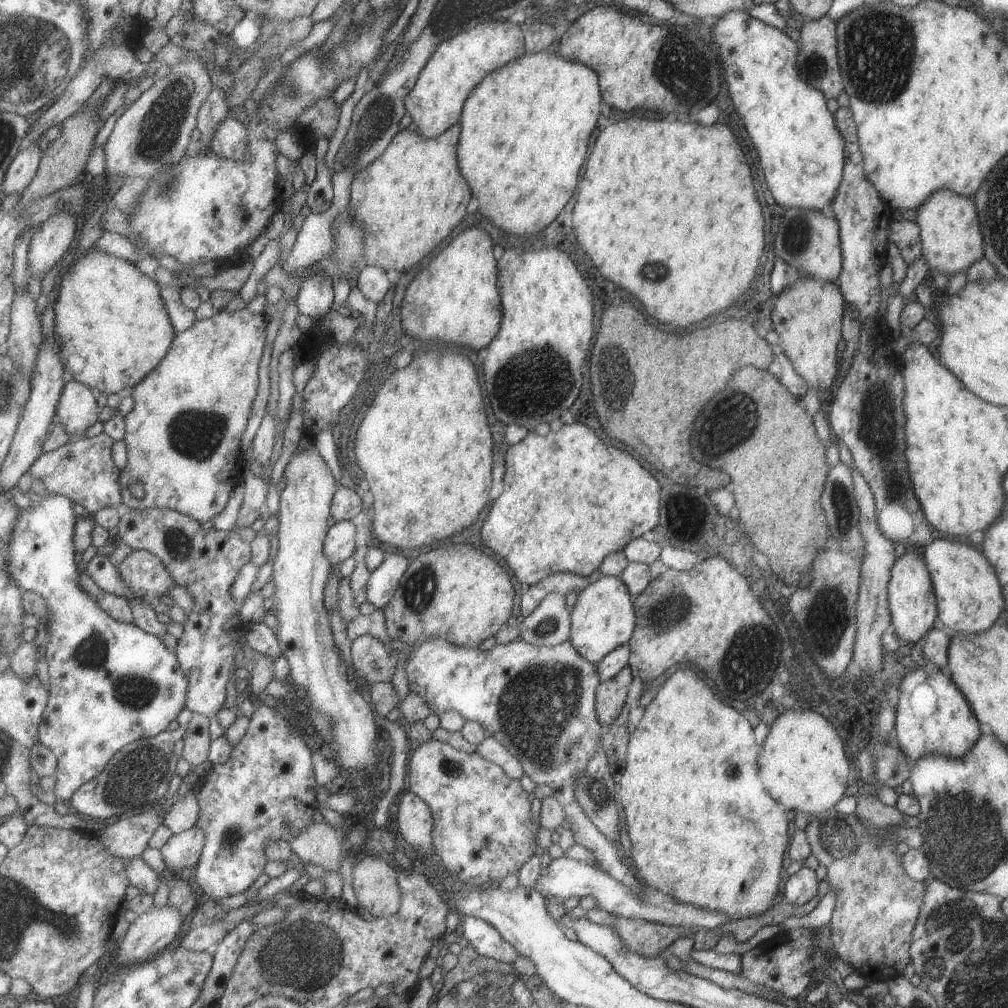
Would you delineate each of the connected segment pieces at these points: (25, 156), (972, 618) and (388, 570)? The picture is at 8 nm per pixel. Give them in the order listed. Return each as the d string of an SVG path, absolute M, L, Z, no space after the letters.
M33 144L19 153L19 156L11 163L5 182L3 182L4 197L23 194L31 186L39 172L43 155L39 144Z
M944 538L929 541L920 551L931 579L937 618L950 633L975 634L987 630L1005 606L995 570L989 561L982 554L977 554L971 545Z
M389 554L387 560L372 574L368 588L368 600L378 609L384 609L391 604L399 588L403 574L407 572L411 561L399 554Z

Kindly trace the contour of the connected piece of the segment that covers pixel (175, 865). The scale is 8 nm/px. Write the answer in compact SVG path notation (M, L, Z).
M197 825L181 834L174 834L173 838L159 849L168 875L178 875L184 868L195 869L202 859L205 844L206 832Z

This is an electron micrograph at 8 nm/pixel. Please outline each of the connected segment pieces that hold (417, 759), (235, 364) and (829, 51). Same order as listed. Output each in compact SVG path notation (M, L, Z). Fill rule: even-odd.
M437 738L416 748L407 766L411 790L430 804L433 811L435 830L434 848L440 861L460 881L479 887L493 886L493 879L503 880L509 874L518 875L523 866L539 850L537 832L540 820L534 823L531 814L531 800L519 780L513 780L504 768L491 762L478 752L465 752Z
M248 308L232 312L218 311L215 316L211 318L197 321L194 326L185 332L177 334L173 346L169 354L163 359L145 380L141 380L135 388L129 393L135 400L133 410L125 417L125 436L127 450L127 464L122 470L120 483L122 484L123 502L128 507L135 507L136 509L145 509L146 507L166 508L169 510L176 510L182 512L195 520L205 522L206 520L213 520L219 513L222 513L227 505L230 503L231 495L235 487L243 482L243 470L245 468L244 452L241 449L241 438L249 426L249 418L253 414L253 402L259 394L259 362L263 360L265 354L265 344L267 344L267 323L264 320L264 312L259 314L252 314ZM129 480L140 480L144 488L144 497L135 498L129 490Z
M828 16L808 20L802 23L799 33L797 40L799 50L795 56L795 68L799 72L799 78L811 88L823 92L825 98L837 98L839 92L843 90L843 85L837 60L836 24Z

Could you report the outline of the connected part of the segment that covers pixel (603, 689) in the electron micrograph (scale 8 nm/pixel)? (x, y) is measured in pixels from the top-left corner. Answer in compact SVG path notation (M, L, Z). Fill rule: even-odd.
M625 666L613 679L606 680L596 688L595 712L598 712L599 724L604 724L605 728L609 728L611 722L621 712L623 702L625 702L625 694L627 694L627 686L631 680L633 678L631 678L629 667Z

